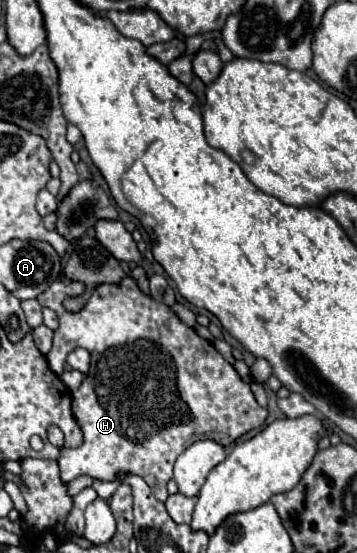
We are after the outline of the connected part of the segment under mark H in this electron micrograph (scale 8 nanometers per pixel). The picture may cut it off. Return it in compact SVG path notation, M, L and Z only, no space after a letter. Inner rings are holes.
M125 277L121 283L115 283L115 285L99 285L99 287L93 291L93 295L87 299L87 303L85 303L83 309L79 309L79 311L75 311L75 313L69 313L69 315L61 315L61 303L63 303L63 299L65 299L65 297L79 297L79 295L83 295L83 291L85 291L85 285L79 283L79 281L69 281L69 283L53 281L53 285L51 285L45 293L41 293L41 295L37 297L37 301L39 301L43 307L53 309L53 311L57 313L57 317L59 317L59 329L55 331L53 349L51 349L51 353L47 355L49 369L51 369L53 373L63 373L65 357L67 357L73 349L77 349L77 347L83 347L83 349L87 349L87 351L91 353L91 369L89 369L89 373L85 375L81 387L73 393L73 403L71 403L73 417L75 417L75 421L77 421L77 425L79 425L79 429L81 429L81 433L83 433L83 443L81 443L79 447L75 447L75 449L63 449L63 451L61 451L61 457L59 457L61 479L63 479L65 483L69 483L69 481L73 481L73 479L79 477L79 475L89 475L89 477L93 477L93 479L113 481L115 475L117 475L117 471L125 471L125 473L133 473L133 475L143 477L145 483L151 487L153 495L157 497L157 501L165 503L167 497L169 497L169 493L167 493L167 481L173 477L173 463L175 463L175 459L179 457L179 453L183 453L191 443L195 443L195 437L197 437L197 439L213 439L215 443L227 447L227 445L231 445L235 439L239 439L243 433L247 433L247 431L251 431L251 429L255 429L255 427L261 427L261 425L265 423L265 419L267 419L267 409L261 409L261 407L259 407L259 403L257 403L255 397L253 397L253 391L251 391L249 383L243 381L243 379L237 375L237 371L233 369L233 365L227 363L227 361L219 355L219 351L217 351L209 341L205 341L203 337L199 337L193 327L181 323L179 317L177 317L167 305L163 305L163 303L153 301L151 297L147 297L147 295L137 287L137 283L135 283L131 277Z

